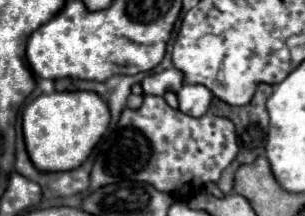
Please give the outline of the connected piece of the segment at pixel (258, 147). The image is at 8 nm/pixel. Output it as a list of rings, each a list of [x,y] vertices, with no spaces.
[[[259,84],[253,100],[251,100],[249,104],[245,104],[245,106],[231,106],[231,104],[225,104],[225,102],[221,102],[221,100],[217,100],[217,98],[211,102],[211,108],[209,108],[209,110],[211,110],[213,114],[217,114],[217,116],[227,116],[227,118],[231,118],[231,120],[235,122],[235,126],[237,126],[237,138],[239,138],[239,154],[237,154],[237,158],[231,162],[231,166],[223,170],[223,174],[221,174],[221,178],[219,178],[219,182],[217,182],[217,186],[219,186],[219,190],[221,190],[223,194],[229,194],[229,192],[231,192],[231,188],[233,188],[233,176],[235,176],[237,168],[239,168],[241,164],[251,164],[257,156],[261,156],[261,154],[265,152],[265,136],[267,136],[267,124],[269,124],[269,120],[267,120],[267,110],[265,110],[265,102],[267,102],[267,92],[265,92],[265,90],[273,90],[273,86],[269,86],[269,84]]]

